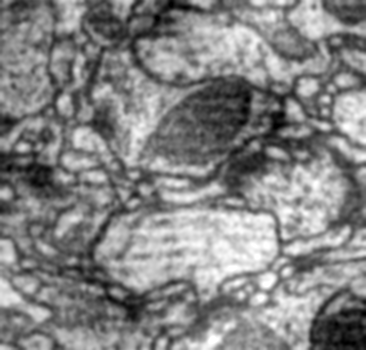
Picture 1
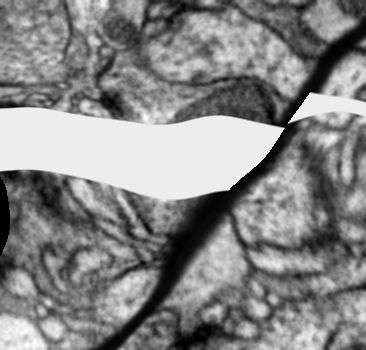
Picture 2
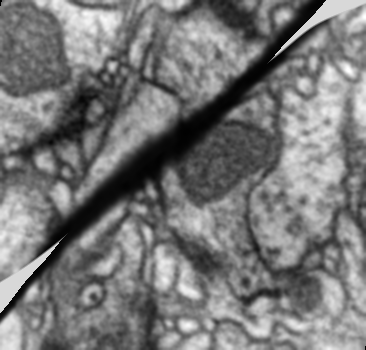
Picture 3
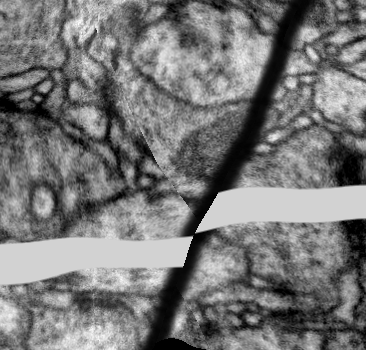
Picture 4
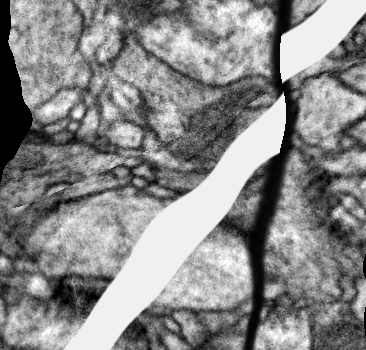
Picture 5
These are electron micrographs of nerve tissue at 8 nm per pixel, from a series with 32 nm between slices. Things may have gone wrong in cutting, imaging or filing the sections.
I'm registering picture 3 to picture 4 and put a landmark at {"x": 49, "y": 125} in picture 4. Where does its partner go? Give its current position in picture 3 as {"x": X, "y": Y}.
{"x": 142, "y": 296}

